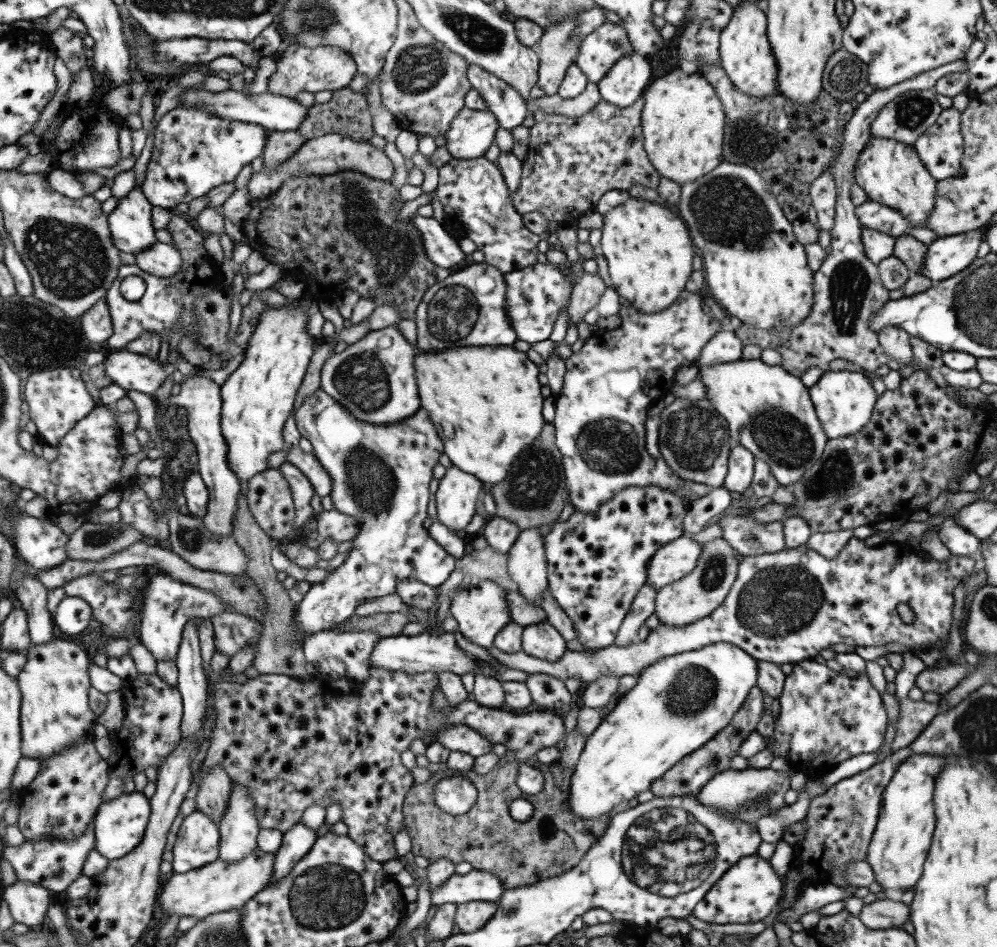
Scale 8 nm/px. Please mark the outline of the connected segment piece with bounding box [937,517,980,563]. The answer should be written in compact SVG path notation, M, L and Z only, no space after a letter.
M947 517L943 521L937 534L941 544L951 555L967 556L978 563L980 540L966 532L963 527L956 526L952 517Z

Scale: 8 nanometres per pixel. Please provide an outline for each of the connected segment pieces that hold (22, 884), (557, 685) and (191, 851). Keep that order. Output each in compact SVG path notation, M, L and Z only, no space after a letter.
M16 880L4 887L2 900L7 903L13 922L35 926L45 918L47 906L56 897L50 891L29 881Z
M543 673L528 675L524 681L531 701L539 706L539 709L553 711L557 715L565 716L570 710L571 694L563 685L563 681L555 676L547 676Z
M195 810L179 825L171 848L171 870L183 874L212 863L219 854L219 833L215 821Z

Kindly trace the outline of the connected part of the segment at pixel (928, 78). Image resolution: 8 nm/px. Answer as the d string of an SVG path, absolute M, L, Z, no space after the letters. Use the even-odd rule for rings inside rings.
M961 60L945 64L932 70L919 73L911 79L903 80L867 95L865 100L853 110L851 119L847 122L842 133L841 152L833 161L829 174L835 182L836 201L834 206L833 227L829 229L831 252L825 255L819 269L812 274L813 303L809 309L809 315L801 323L793 327L781 327L781 329L759 329L751 324L741 323L734 334L741 344L755 344L763 349L773 349L781 355L781 367L793 376L800 376L811 366L817 366L827 371L827 363L836 358L850 360L864 368L874 371L876 368L889 362L883 349L877 342L878 336L869 327L869 318L873 312L877 312L887 300L889 291L883 287L877 266L872 264L863 253L863 245L860 239L861 226L855 217L855 207L849 200L849 190L854 183L855 161L863 145L870 137L870 125L877 117L877 112L883 108L894 96L906 90L919 90L932 88L937 78L949 74L949 72L967 72L969 64Z

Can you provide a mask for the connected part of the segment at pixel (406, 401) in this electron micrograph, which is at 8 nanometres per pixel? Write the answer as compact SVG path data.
M395 325L379 330L372 330L348 346L340 346L325 358L320 369L321 390L331 396L337 404L349 410L357 420L367 424L397 424L409 418L420 407L420 400L415 382L413 357L417 349L407 342Z

